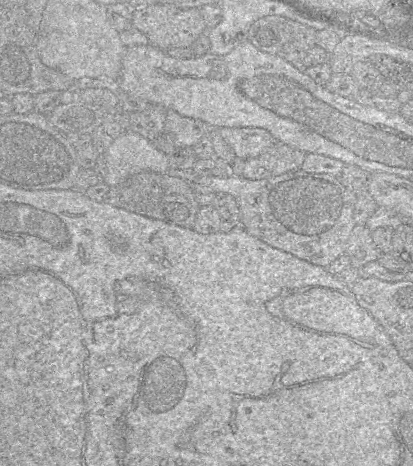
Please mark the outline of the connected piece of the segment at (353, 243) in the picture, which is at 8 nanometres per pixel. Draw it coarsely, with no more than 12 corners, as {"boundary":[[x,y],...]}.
{"boundary":[[356,224],[345,254],[360,268],[381,252],[366,225]]}

